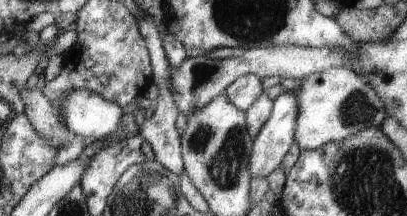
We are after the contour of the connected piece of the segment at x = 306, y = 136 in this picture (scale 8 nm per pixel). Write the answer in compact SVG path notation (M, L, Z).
M337 66L321 74L313 74L297 81L294 89L300 96L300 118L297 119L296 143L300 150L315 150L325 144L341 142L363 132L365 128L380 127L388 117L380 94L369 85L359 72Z

